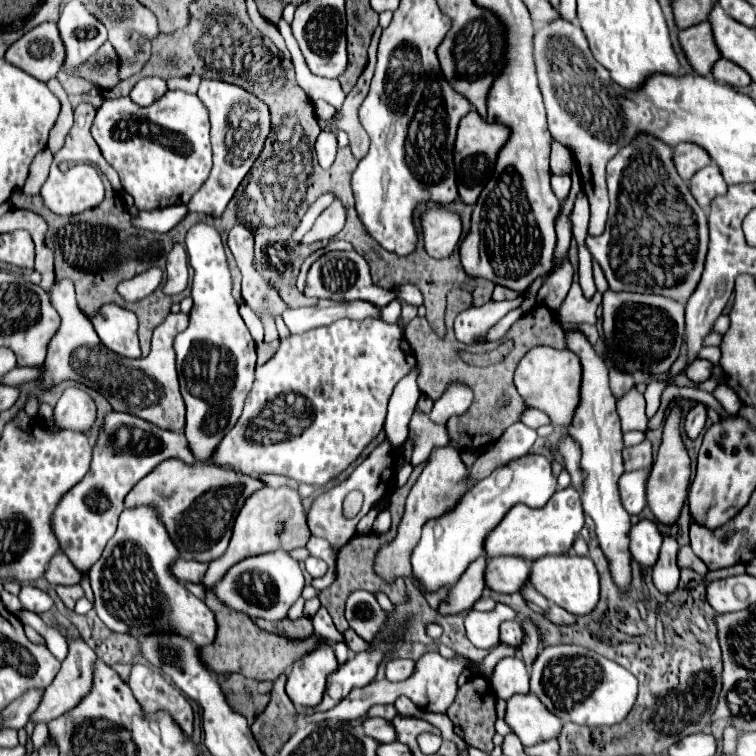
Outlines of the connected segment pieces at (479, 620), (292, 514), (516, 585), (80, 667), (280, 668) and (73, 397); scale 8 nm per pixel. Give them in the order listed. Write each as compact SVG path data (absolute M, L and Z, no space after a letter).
M500 602L490 612L472 610L464 620L466 636L474 646L490 650L490 648L494 648L498 644L498 628L500 628L500 624L504 620L514 620L514 618L516 618L516 612L510 606L500 604Z
M266 486L266 488L262 488L262 494L254 494L246 500L244 508L240 510L240 514L234 522L230 546L218 560L210 562L210 568L204 576L204 586L214 588L224 578L224 572L228 572L228 568L232 568L232 564L236 564L248 556L266 554L276 548L292 552L296 548L306 546L306 542L308 542L308 524L306 524L306 512L302 508L298 492L292 488L286 488L286 486L282 486L282 488Z
M498 556L486 566L486 586L504 594L520 592L528 584L528 572L530 564L520 556Z
M70 640L68 642L68 656L62 662L62 668L56 674L56 678L52 680L52 684L46 688L42 704L32 714L32 720L36 724L38 722L50 722L50 720L62 716L64 712L76 708L76 704L80 704L80 700L84 696L88 696L88 692L92 690L92 664L96 664L96 654L92 652L92 648L84 640Z
M206 590L206 600L204 602L216 616L218 636L216 636L214 644L204 646L200 650L200 654L202 654L202 660L216 674L238 672L238 674L244 674L246 678L254 678L254 680L276 680L280 674L286 674L296 660L300 660L308 652L316 650L316 646L320 646L324 642L324 638L316 632L312 636L308 636L308 640L288 640L280 634L266 632L266 630L258 628L242 612L236 612L232 608L226 608L224 604L220 604L220 600L216 600L214 590Z
M66 388L54 406L54 424L60 430L88 432L96 422L96 404L80 388Z

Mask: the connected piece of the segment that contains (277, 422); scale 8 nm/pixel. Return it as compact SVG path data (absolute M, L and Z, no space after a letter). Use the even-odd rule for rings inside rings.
M344 318L330 326L282 338L278 352L264 366L256 368L256 380L244 402L244 412L236 426L222 438L212 462L232 466L242 474L282 474L302 484L326 486L354 464L364 448L380 434L392 390L414 366L416 358L412 356L410 344L404 340L404 332L396 324L380 320L356 322ZM288 394L302 396L306 408L270 408L276 398Z

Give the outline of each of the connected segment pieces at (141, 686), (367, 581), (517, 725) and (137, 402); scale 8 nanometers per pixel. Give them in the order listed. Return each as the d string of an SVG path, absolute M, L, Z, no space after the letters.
M134 664L128 686L132 688L136 700L146 712L156 712L156 710L170 712L172 718L180 724L180 728L188 736L192 736L192 720L194 720L192 706L176 686L168 684L162 678L160 672L144 664Z
M368 532L368 534L354 534L352 540L348 540L348 544L344 544L340 550L338 550L338 556L336 556L336 570L338 570L338 576L334 580L332 586L328 586L326 590L320 592L320 600L322 600L322 606L330 612L332 620L334 620L334 626L340 630L340 632L346 632L348 630L348 622L344 618L344 602L348 598L350 592L354 590L382 590L392 604L406 604L408 602L408 594L406 594L406 584L404 580L396 580L392 586L384 584L380 578L374 576L372 572L372 562L374 562L374 554L376 550L380 548L380 544L388 542L392 538L388 538L388 532L386 534L376 534L376 532Z
M532 694L512 696L506 708L506 724L522 740L524 746L532 746L544 740L560 736L562 722L558 716L552 716L544 704Z
M72 284L72 306L64 306L58 312L62 316L62 326L48 344L48 356L38 366L42 392L52 390L64 380L76 380L88 388L100 392L114 408L114 412L128 412L132 416L144 418L158 428L182 432L184 430L184 402L180 396L178 374L176 374L176 352L172 348L176 334L188 324L188 314L168 314L168 318L154 330L152 350L142 360L128 360L108 350L98 334L94 332L90 320L80 312L76 304L74 284Z

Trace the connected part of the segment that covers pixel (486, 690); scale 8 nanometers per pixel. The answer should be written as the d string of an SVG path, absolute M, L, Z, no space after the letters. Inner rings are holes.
M474 676L464 686L460 686L458 698L448 710L448 718L454 722L454 726L462 728L468 746L492 752L492 738L496 734L494 704L494 690L484 676Z

